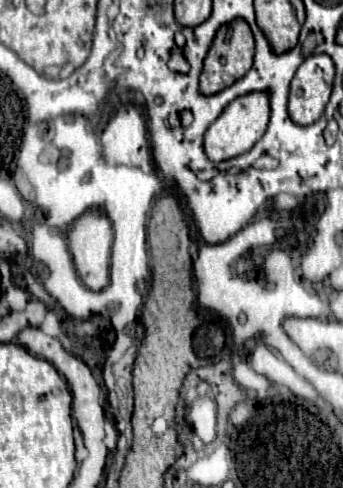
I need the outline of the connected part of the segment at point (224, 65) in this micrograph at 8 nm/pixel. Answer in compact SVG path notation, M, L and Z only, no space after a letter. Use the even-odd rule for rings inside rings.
M236 18L234 22L224 24L218 30L218 34L210 46L210 52L204 60L204 70L200 76L200 92L216 94L216 92L224 90L226 86L234 84L238 78L242 78L252 68L252 58L254 58L254 36L252 36L252 30L246 24L246 20Z

